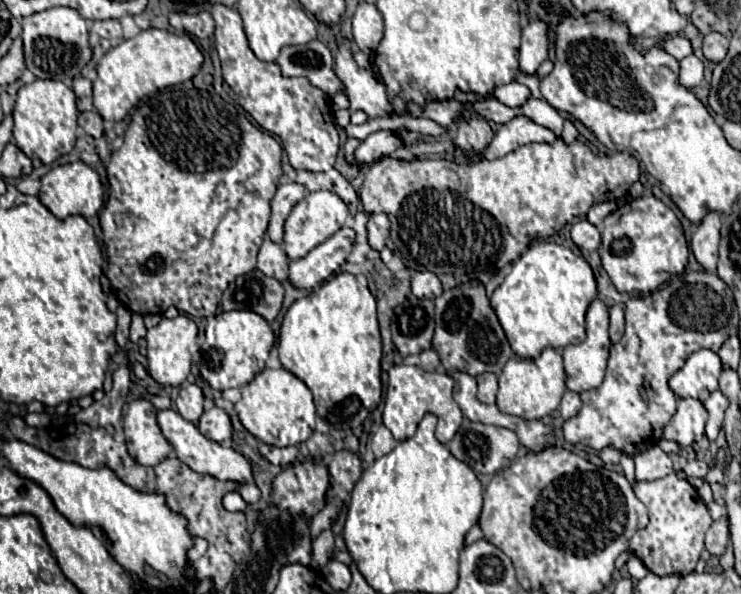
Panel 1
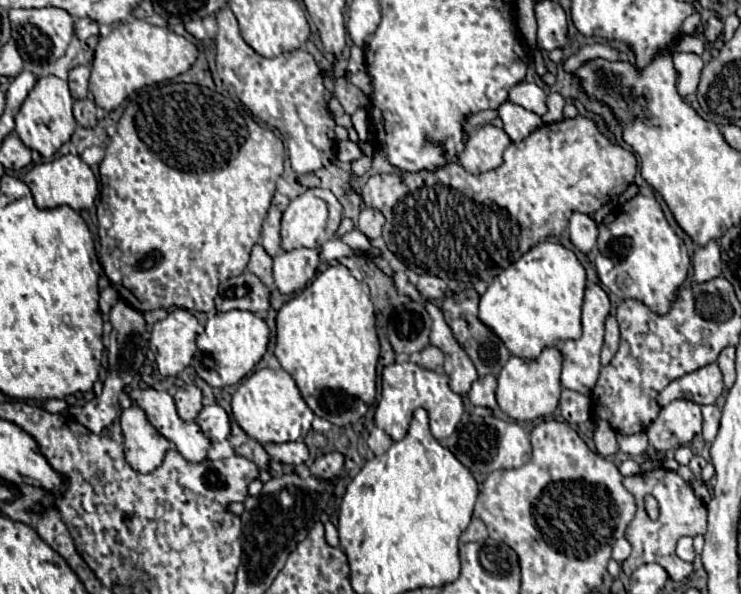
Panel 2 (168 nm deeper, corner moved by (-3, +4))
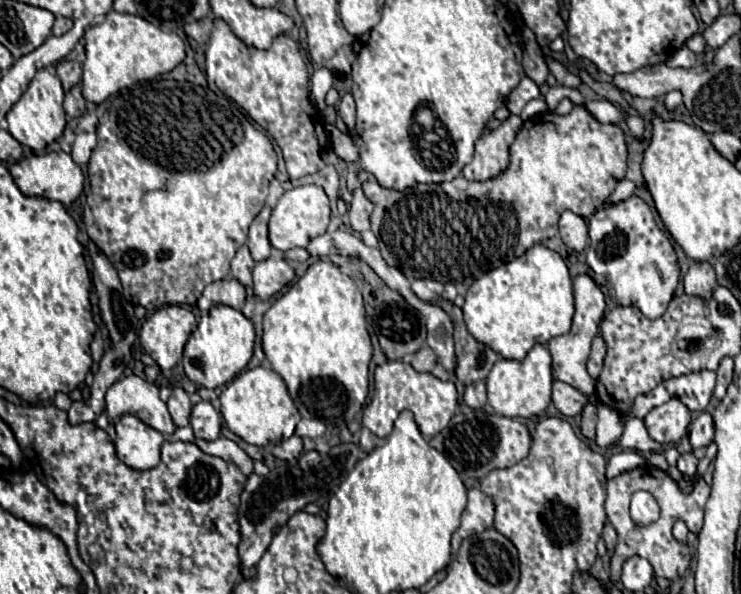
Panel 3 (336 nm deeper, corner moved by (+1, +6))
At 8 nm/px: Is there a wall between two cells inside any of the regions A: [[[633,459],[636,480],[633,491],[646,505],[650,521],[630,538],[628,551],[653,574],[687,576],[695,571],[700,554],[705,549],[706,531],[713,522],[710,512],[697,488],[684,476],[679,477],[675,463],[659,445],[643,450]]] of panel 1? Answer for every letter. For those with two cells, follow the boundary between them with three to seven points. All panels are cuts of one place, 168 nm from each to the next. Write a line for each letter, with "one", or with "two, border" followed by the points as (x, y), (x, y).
A: two, border (676, 470), (657, 479), (636, 481)

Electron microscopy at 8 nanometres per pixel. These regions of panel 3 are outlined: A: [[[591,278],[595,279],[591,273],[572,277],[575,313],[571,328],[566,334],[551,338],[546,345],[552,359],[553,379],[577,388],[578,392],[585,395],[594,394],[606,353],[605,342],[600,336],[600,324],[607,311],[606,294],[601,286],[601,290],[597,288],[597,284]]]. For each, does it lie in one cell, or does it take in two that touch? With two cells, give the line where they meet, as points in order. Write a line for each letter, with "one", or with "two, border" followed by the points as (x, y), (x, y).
A: two, border (599, 335), (591, 341), (585, 364), (586, 371), (595, 381)

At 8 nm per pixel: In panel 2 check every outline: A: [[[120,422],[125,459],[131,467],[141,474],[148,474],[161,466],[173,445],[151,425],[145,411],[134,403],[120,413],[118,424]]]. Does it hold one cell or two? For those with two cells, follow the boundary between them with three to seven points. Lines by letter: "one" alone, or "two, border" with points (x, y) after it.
A: one

